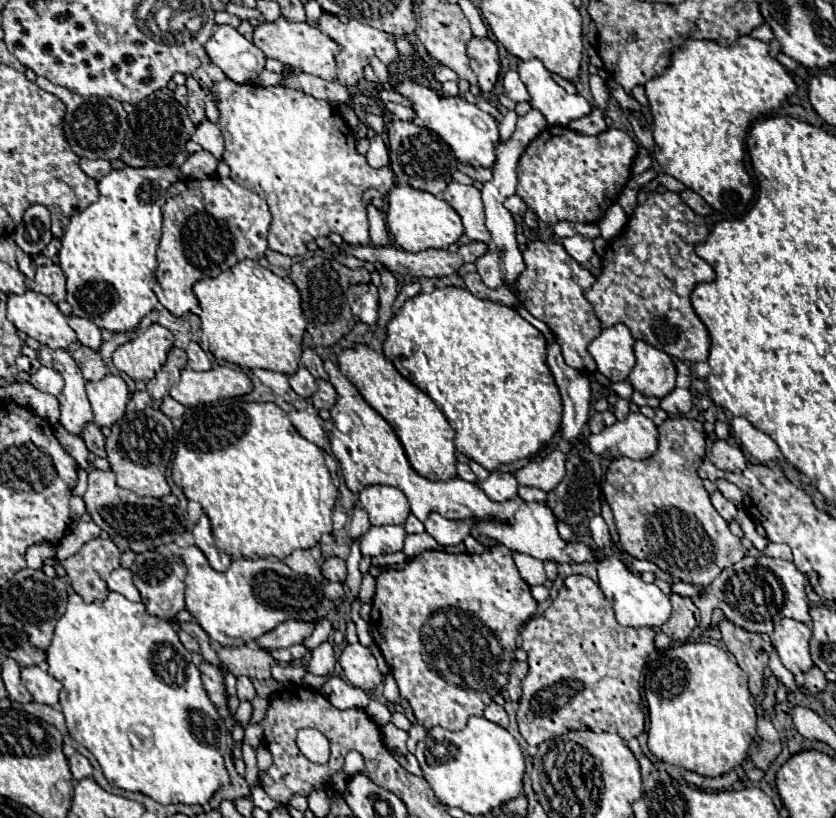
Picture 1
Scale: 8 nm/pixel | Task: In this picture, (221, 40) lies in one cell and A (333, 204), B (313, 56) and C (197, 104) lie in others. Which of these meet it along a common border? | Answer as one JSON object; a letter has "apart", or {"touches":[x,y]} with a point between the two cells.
{"A":{"touches":[239,83]},"B":{"touches":[259,48]},"C":"apart"}

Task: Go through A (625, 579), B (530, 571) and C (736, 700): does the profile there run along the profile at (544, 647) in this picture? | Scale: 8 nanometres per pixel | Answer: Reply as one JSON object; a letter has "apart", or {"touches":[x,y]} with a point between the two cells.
{"A":{"touches":[614,613]},"B":"apart","C":{"touches":[648,657]}}

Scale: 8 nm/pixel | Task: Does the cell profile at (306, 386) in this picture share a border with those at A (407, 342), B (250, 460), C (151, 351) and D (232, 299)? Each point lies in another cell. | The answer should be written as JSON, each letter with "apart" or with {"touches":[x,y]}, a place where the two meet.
{"A":"apart","B":"apart","C":"apart","D":{"touches":[296,371]}}

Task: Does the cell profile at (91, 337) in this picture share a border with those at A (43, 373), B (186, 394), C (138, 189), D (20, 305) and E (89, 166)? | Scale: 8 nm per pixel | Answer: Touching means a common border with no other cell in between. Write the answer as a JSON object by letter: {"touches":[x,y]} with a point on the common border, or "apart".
{"A":"apart","B":"apart","C":{"touches":[87,319]},"D":{"touches":[72,329]},"E":"apart"}

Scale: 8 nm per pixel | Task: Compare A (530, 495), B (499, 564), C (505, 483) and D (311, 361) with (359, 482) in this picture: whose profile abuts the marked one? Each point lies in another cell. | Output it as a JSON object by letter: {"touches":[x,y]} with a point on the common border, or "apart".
{"A":{"touches":[531,501]},"B":{"touches":[504,545]},"C":{"touches":[492,499]},"D":{"touches":[324,369]}}

